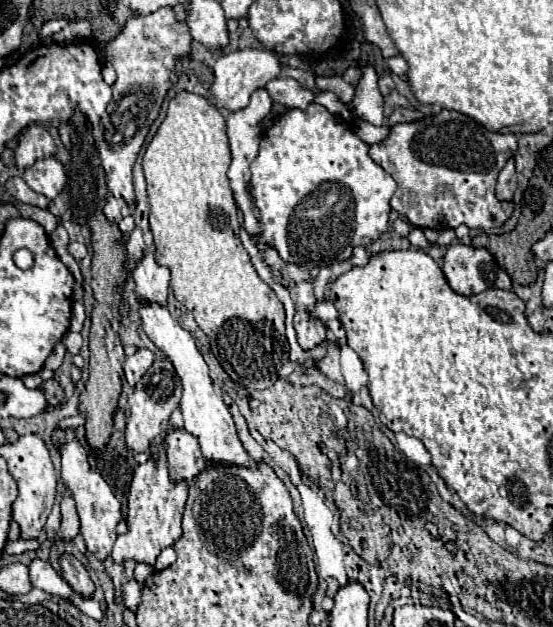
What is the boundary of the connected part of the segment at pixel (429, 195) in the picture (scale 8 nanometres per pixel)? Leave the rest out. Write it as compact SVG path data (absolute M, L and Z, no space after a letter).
M443 109L437 115L423 117L411 123L399 123L389 129L387 139L369 147L369 157L381 165L395 181L397 191L391 199L391 209L403 215L413 227L419 229L455 229L459 225L467 225L469 229L493 229L501 227L513 215L513 201L501 201L495 195L495 181L499 171L505 167L507 159L517 151L517 137L513 133L495 133L487 131L475 119L459 113Z

